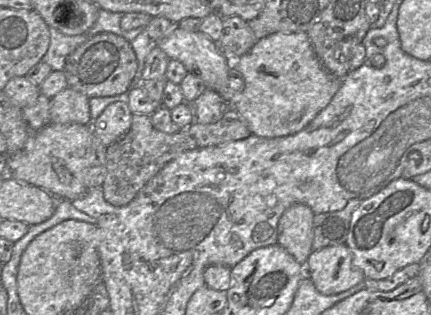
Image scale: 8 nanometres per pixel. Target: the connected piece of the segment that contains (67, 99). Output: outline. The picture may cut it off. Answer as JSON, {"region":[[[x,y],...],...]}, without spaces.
{"region":[[[66,87],[50,99],[50,118],[54,124],[91,123],[89,99],[84,94]]]}

